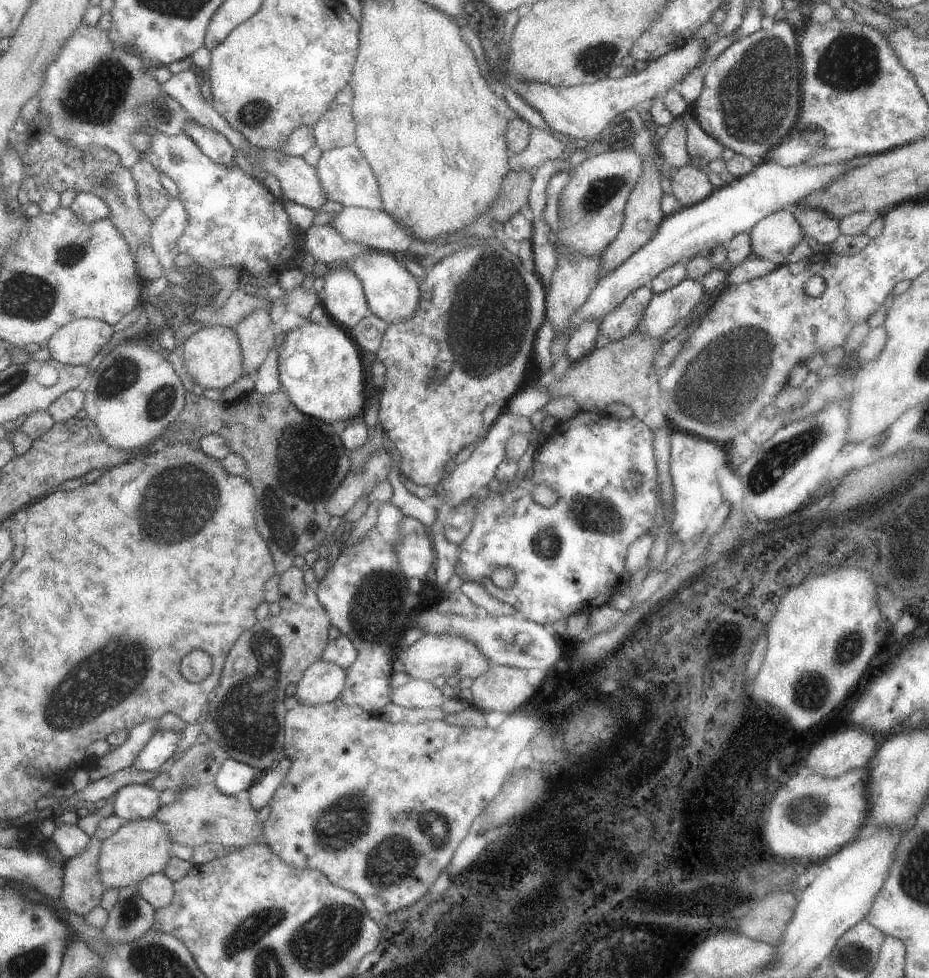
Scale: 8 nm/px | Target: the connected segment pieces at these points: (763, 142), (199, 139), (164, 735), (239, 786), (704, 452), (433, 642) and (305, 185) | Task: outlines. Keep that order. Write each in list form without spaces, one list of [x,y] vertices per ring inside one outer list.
[[[778,20],[771,28],[759,28],[743,38],[733,41],[706,68],[703,86],[690,113],[708,136],[723,148],[750,158],[763,158],[769,150],[792,133],[798,117],[800,92],[800,59],[796,28],[788,21]]]
[[[193,119],[185,122],[185,126],[181,128],[181,131],[185,132],[197,144],[205,158],[209,158],[211,162],[223,164],[223,166],[233,166],[233,168],[238,167],[234,159],[236,150],[221,134],[199,126]]]
[[[156,730],[147,744],[137,752],[128,768],[139,772],[157,770],[165,760],[175,754],[180,735],[181,730]]]
[[[227,759],[213,774],[211,782],[221,794],[242,796],[249,786],[261,776],[262,771],[233,759]]]
[[[681,430],[670,431],[669,476],[673,490],[671,532],[677,542],[687,542],[695,532],[703,530],[703,522],[716,513],[723,498],[715,478],[717,466],[725,464],[726,452],[715,440],[703,439]]]
[[[425,634],[401,650],[396,658],[396,665],[398,670],[405,672],[411,679],[421,679],[430,683],[437,676],[444,676],[446,679],[457,676],[473,680],[491,666],[469,640],[459,636],[433,636],[433,634]]]
[[[262,149],[257,162],[282,201],[293,201],[315,213],[327,202],[314,167],[301,157],[283,156],[278,149]]]

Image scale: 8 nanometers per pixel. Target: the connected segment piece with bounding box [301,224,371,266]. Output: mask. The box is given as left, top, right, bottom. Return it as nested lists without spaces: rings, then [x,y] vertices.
[[[326,224],[313,225],[303,232],[303,255],[324,266],[331,262],[350,259],[358,253],[371,250],[367,246],[343,240],[343,238]]]

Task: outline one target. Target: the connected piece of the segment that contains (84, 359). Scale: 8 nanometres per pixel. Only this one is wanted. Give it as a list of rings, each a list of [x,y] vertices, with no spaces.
[[[78,318],[55,330],[45,342],[49,359],[64,365],[85,365],[111,338],[112,325],[94,318]]]

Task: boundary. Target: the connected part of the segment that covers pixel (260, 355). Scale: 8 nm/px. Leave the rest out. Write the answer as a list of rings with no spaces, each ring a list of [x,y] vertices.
[[[253,310],[253,314],[249,314],[232,328],[241,350],[244,374],[256,374],[267,352],[272,348],[277,327],[271,323],[269,310]]]

